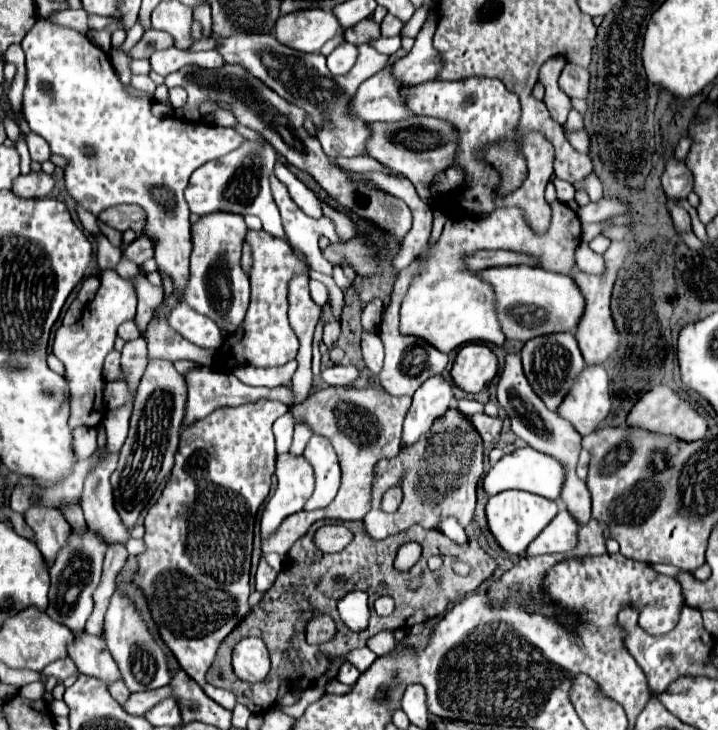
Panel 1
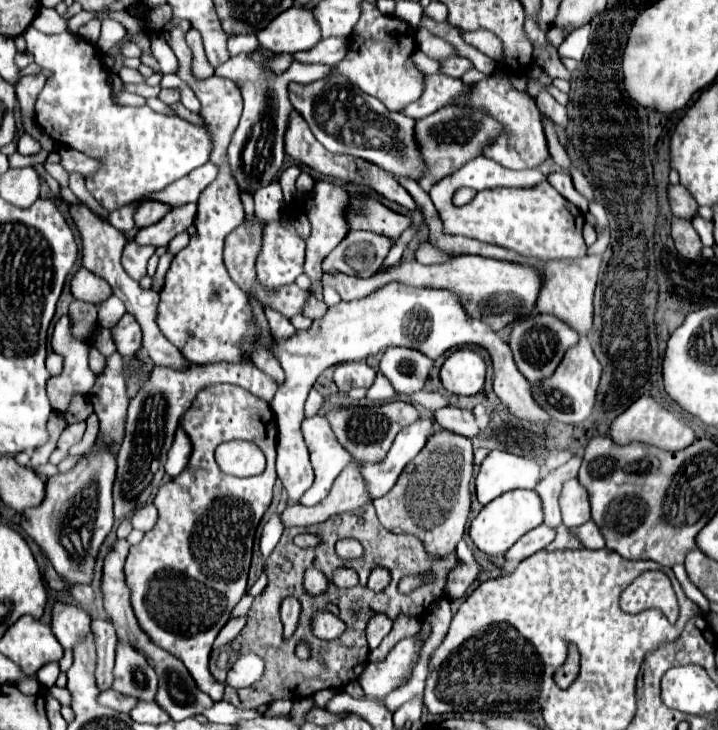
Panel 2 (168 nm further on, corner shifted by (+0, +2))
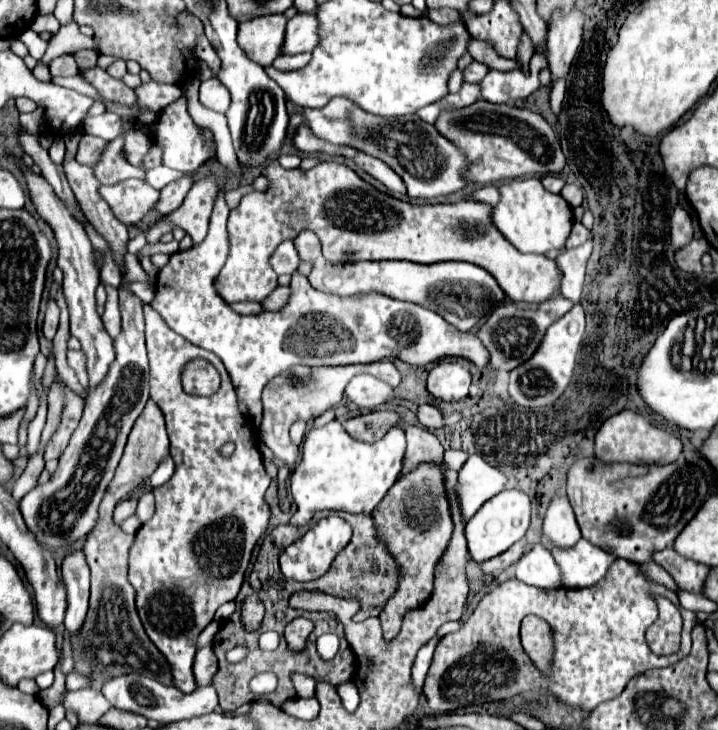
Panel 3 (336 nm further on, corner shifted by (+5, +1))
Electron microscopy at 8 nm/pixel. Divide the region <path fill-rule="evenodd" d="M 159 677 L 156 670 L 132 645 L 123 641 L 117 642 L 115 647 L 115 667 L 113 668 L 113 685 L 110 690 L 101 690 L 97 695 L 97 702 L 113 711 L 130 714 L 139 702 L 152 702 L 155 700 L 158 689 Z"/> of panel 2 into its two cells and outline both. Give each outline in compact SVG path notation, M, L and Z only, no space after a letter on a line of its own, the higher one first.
M123 641L115 647L113 668L113 691L121 695L138 698L139 702L155 700L159 677L156 670L132 645Z
M110 688L110 690L101 690L100 695L97 695L97 702L101 703L101 706L113 709L113 711L130 714L139 700L131 696L121 695L118 691L113 691Z

